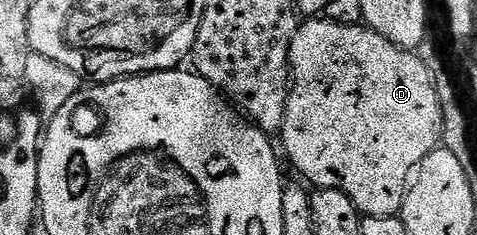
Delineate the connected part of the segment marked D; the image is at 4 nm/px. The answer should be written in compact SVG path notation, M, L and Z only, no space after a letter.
M307 19L300 24L297 35L293 35L293 43L291 44L291 64L289 66L289 81L290 89L287 94L287 106L285 107L285 119L283 120L283 127L281 130L281 138L283 137L283 149L282 152L285 154L287 152L287 157L291 160L291 165L304 177L302 180L304 182L312 181L312 186L315 189L336 189L341 191L345 195L349 195L349 199L353 202L359 209L360 214L369 217L393 217L396 216L403 208L403 196L407 194L407 186L412 180L413 174L416 169L419 168L419 164L425 159L425 155L429 155L434 151L434 149L440 148L443 139L443 112L441 111L441 103L439 102L439 96L435 90L435 80L432 77L431 72L426 69L425 63L418 58L415 51L409 49L402 49L397 47L393 43L389 43L389 39L385 39L381 35L377 35L373 30L368 29L366 25L342 25L341 23L333 23L326 19Z

